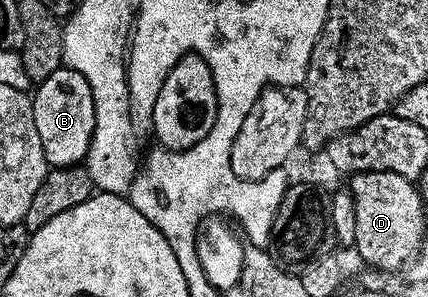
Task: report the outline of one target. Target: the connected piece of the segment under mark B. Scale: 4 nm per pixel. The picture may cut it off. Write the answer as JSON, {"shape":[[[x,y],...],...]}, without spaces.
{"shape":[[[62,65],[32,92],[35,109],[35,129],[43,141],[43,153],[50,168],[75,167],[84,164],[85,154],[95,129],[95,101],[87,77]]]}

